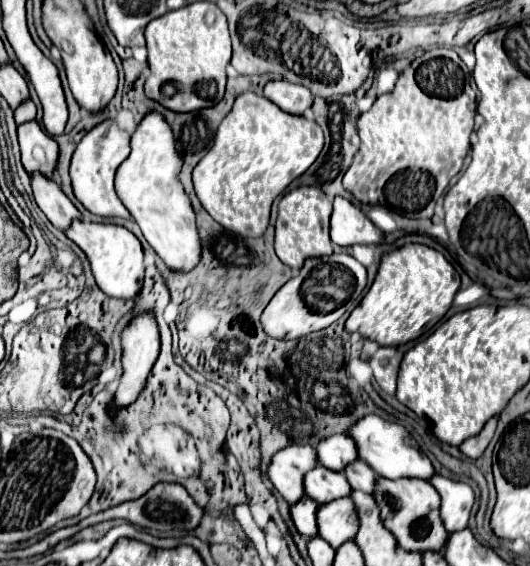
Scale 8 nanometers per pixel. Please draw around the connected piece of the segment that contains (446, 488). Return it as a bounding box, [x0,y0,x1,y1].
[430,475,474,531]

